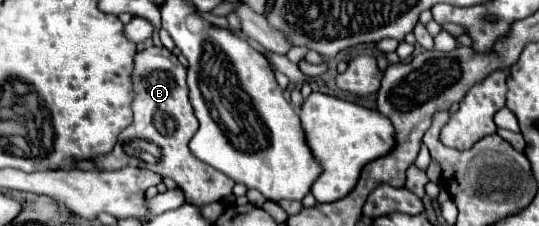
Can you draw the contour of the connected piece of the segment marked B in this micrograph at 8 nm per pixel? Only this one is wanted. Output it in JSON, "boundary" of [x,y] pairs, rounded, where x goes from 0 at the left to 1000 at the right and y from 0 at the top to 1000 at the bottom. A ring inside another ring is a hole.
{"boundary":[[[288,199],[288,208],[273,208],[265,226],[254,226],[250,261],[247,261],[247,412],[250,412],[250,438],[243,456],[247,544],[239,553],[239,571],[224,580],[221,624],[206,677],[184,686],[169,712],[180,757],[217,757],[224,739],[265,739],[284,765],[295,765],[299,783],[317,783],[328,810],[328,827],[343,854],[347,898],[373,916],[373,907],[384,907],[395,889],[410,889],[417,863],[429,854],[436,810],[417,765],[410,765],[410,757],[395,748],[391,730],[380,730],[377,712],[358,695],[358,677],[351,668],[351,624],[365,580],[365,518],[362,518],[358,465],[351,456],[351,385],[347,385],[343,332],[347,332],[347,305],[328,270],[328,252],[314,217]]]}

